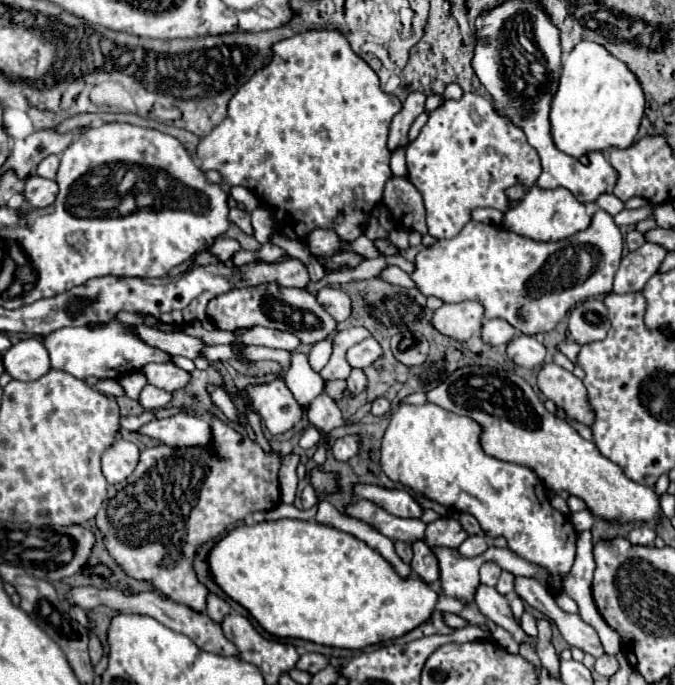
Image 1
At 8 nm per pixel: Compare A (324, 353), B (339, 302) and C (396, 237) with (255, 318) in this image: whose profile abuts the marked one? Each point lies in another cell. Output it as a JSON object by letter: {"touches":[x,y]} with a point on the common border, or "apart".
{"A":{"touches":[319,342]},"B":{"touches":[326,310]},"C":"apart"}

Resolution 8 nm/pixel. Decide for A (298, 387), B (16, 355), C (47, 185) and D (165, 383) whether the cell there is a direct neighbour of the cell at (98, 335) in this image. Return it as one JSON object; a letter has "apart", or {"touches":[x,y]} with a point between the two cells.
{"A":"apart","B":{"touches":[47,351]},"C":"apart","D":{"touches":[155,363]}}

